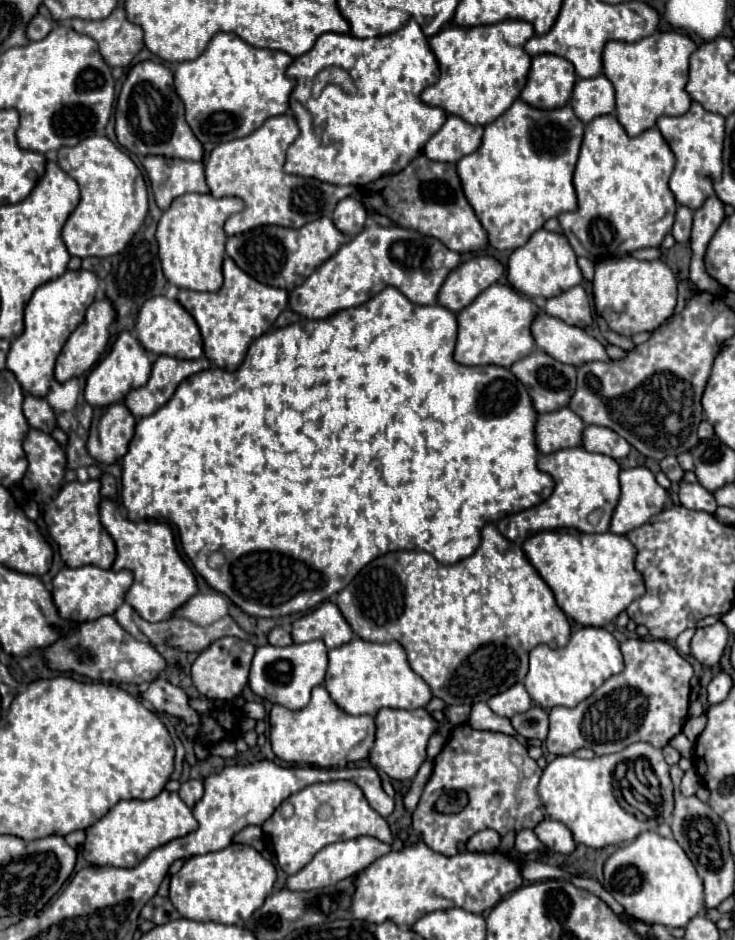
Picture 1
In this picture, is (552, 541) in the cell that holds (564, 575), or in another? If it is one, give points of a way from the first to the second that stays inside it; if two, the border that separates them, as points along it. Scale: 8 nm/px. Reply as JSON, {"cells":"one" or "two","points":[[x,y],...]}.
{"cells":"one","points":[[549,547]]}

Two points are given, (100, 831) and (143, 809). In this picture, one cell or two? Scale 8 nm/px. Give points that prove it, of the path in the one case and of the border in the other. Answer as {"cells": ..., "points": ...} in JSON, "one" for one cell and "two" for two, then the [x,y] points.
{"cells":"one","points":[[131,826],[141,824]]}

